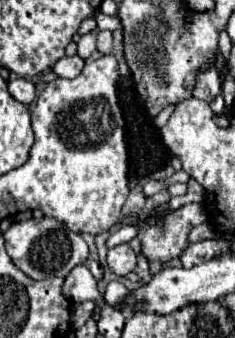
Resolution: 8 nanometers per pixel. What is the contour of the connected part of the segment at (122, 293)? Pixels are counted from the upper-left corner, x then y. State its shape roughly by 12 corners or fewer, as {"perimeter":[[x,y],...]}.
{"perimeter":[[119,280],[109,282],[107,304],[121,306],[131,296],[131,290]]}

